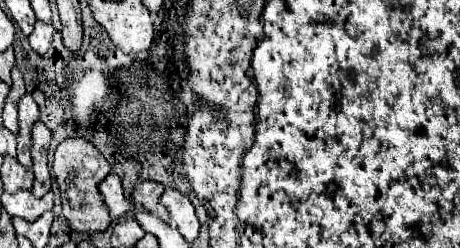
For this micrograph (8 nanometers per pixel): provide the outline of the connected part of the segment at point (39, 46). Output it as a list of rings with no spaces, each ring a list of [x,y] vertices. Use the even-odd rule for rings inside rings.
[[[36,22],[34,26],[34,32],[30,34],[30,46],[36,54],[44,56],[50,48],[50,42],[52,42],[52,34],[54,34],[54,28],[52,24],[46,24],[46,22]]]

